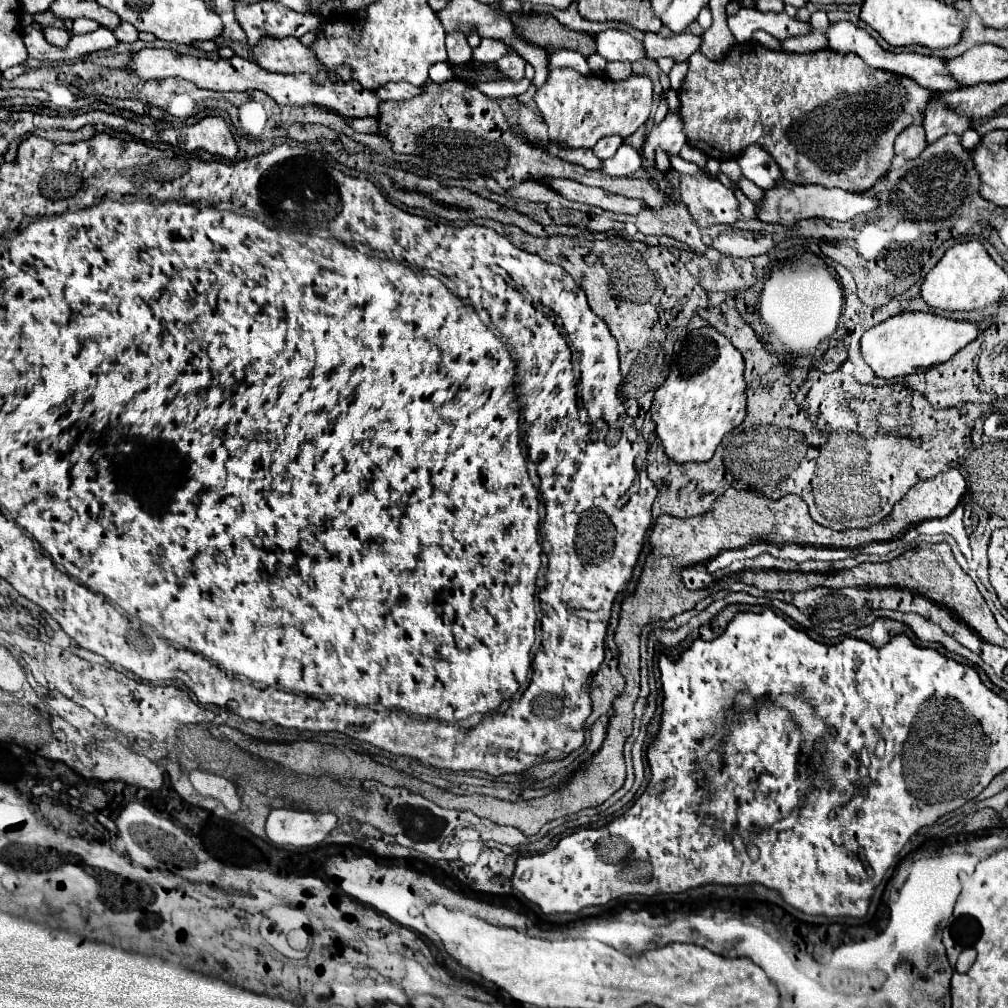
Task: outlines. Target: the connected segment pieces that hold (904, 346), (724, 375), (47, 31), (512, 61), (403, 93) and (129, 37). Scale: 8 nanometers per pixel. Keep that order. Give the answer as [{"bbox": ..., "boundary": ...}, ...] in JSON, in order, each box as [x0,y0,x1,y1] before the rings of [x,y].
[{"bbox":[861,313,995,379],"boundary":[[[903,313],[869,329],[861,337],[861,353],[877,377],[893,379],[909,375],[915,369],[929,369],[949,361],[959,349],[967,347],[975,337],[979,337],[979,333],[989,329],[993,323],[995,319],[991,317],[981,323],[975,323],[975,321],[955,321],[931,313]]]},{"bbox":[651,327,745,463],"boundary":[[[701,327],[687,335],[685,343],[677,343],[675,357],[671,363],[669,377],[665,383],[655,391],[651,415],[657,425],[657,435],[663,443],[663,449],[667,457],[671,457],[675,463],[687,463],[687,461],[709,461],[721,443],[723,435],[735,429],[745,419],[745,379],[743,379],[743,359],[741,353],[731,345],[729,339],[721,337],[719,331],[713,327]]]},{"bbox":[41,25,71,47],"boundary":[[[41,25],[41,31],[47,39],[47,43],[55,45],[55,47],[65,47],[71,33],[67,29],[61,29],[61,27],[51,27],[51,25]]]},{"bbox":[497,51,525,81],"boundary":[[[509,51],[501,61],[497,61],[497,67],[501,69],[501,73],[507,79],[519,81],[519,79],[523,79],[523,73],[525,73],[525,59],[521,55],[517,55],[515,51]]]},{"bbox":[377,83,425,101],"boundary":[[[389,83],[389,85],[383,85],[377,89],[377,95],[383,99],[383,101],[389,101],[389,99],[411,99],[411,97],[417,97],[423,93],[425,87],[415,87],[415,85],[409,85],[409,83]]]},{"bbox":[111,23,137,43],"boundary":[[[119,23],[119,27],[115,27],[115,29],[111,29],[113,33],[115,33],[115,37],[121,41],[121,43],[133,43],[133,41],[137,41],[137,29],[133,29],[133,25],[129,25],[129,23]]]}]

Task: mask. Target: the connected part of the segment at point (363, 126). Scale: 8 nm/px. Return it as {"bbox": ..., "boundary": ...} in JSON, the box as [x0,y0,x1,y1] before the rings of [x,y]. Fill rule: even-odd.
{"bbox":[345,119,379,133],"boundary":[[[345,119],[347,123],[353,125],[359,133],[379,133],[379,121],[377,119]]]}

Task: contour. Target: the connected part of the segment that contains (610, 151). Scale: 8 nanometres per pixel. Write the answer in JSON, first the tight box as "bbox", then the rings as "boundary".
{"bbox":[595,135,625,159],"boundary":[[[609,135],[609,137],[603,137],[601,141],[597,141],[597,145],[595,145],[595,155],[599,157],[599,159],[609,159],[609,157],[613,157],[615,155],[615,151],[621,147],[625,143],[625,139],[621,139],[619,135]]]}

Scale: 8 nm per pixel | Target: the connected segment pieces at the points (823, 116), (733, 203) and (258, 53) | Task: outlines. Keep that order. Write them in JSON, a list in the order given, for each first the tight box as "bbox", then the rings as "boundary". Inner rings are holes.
[{"bbox":[679,41,931,193],"boundary":[[[747,41],[747,43],[737,43],[731,53],[723,59],[723,61],[711,61],[701,53],[693,53],[693,57],[689,57],[689,71],[687,77],[679,89],[679,101],[681,101],[681,117],[685,123],[685,135],[689,145],[699,147],[707,157],[725,161],[725,159],[735,159],[737,155],[743,153],[743,149],[747,149],[749,145],[759,145],[763,147],[767,153],[773,155],[773,159],[781,165],[783,175],[787,181],[791,183],[799,183],[799,185],[823,185],[823,187],[839,187],[845,191],[853,191],[853,193],[861,193],[861,191],[869,191],[873,187],[873,183],[883,177],[889,167],[891,167],[891,159],[893,159],[893,143],[895,137],[911,123],[921,125],[923,123],[923,113],[925,113],[925,105],[929,99],[931,91],[917,85],[915,81],[909,81],[907,77],[889,73],[889,71],[877,71],[869,65],[865,65],[865,61],[861,61],[861,57],[853,55],[853,53],[833,53],[831,49],[821,49],[821,51],[813,51],[813,53],[787,53],[787,51],[769,51],[765,47],[761,47],[757,41]]]},{"bbox":[679,175,737,227],"boundary":[[[681,175],[679,195],[695,223],[701,227],[737,221],[737,199],[719,179],[711,179],[707,175]]]},{"bbox":[251,37,323,75],"boundary":[[[295,37],[285,39],[261,39],[257,47],[251,47],[255,53],[255,63],[267,71],[279,73],[311,73],[317,75],[319,67],[323,67],[311,47],[301,45]]]}]

